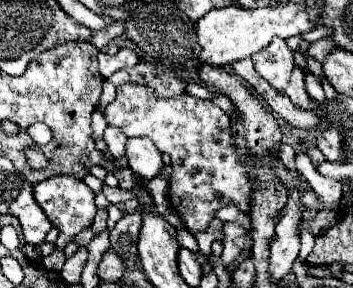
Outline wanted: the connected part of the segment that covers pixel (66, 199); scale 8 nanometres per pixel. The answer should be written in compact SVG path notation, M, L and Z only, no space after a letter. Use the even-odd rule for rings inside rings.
M62 174L58 178L48 178L44 182L34 184L34 200L44 210L44 214L52 222L52 226L56 226L60 230L60 234L58 234L58 238L54 242L56 250L50 254L52 258L50 260L42 260L42 264L44 264L46 270L60 272L62 266L64 266L64 262L66 262L66 256L64 256L66 244L72 242L78 232L82 232L84 228L92 226L92 220L94 220L94 214L96 214L94 192L82 180L78 180L74 176L68 176L68 174Z

